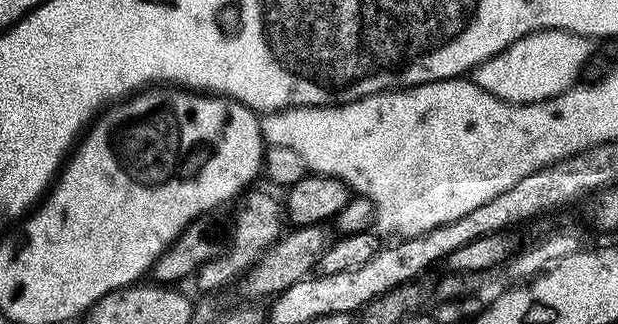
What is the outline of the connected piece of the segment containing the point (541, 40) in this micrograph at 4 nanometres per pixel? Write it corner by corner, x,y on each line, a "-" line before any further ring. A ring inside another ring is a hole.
533,31
473,68
471,78
479,89
508,103
553,99
578,82
577,74
584,69
593,51
589,43
592,42
586,36
573,31

